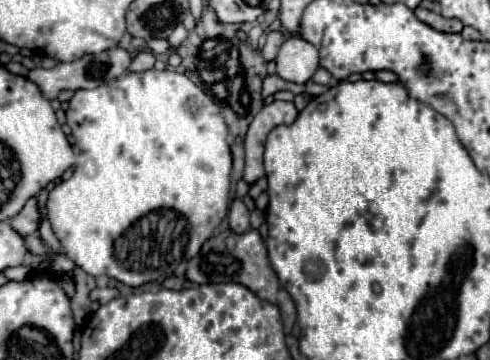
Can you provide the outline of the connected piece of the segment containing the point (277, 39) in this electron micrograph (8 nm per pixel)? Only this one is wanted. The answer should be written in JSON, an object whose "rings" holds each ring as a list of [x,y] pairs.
{"rings":[[[277,30],[277,32],[269,32],[267,34],[267,44],[265,44],[265,48],[261,50],[261,54],[263,54],[263,58],[269,62],[269,60],[273,60],[275,56],[277,56],[277,52],[279,52],[279,48],[281,48],[281,44],[285,42],[285,36]]]}

